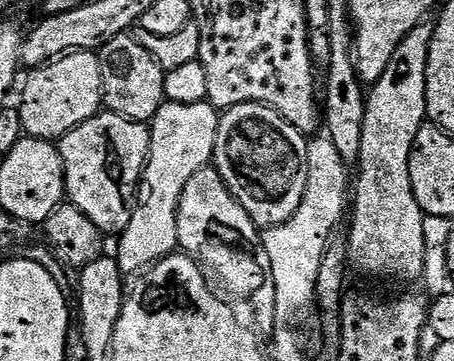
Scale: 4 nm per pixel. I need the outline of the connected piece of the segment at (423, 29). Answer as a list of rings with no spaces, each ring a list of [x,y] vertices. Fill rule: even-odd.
[[[423,23],[418,25],[396,47],[396,55],[384,67],[384,75],[373,82],[366,100],[363,137],[360,153],[356,162],[356,188],[352,193],[352,216],[350,221],[350,237],[348,236],[349,260],[362,273],[370,277],[391,277],[394,281],[414,281],[422,277],[424,271],[423,211],[420,203],[416,203],[416,195],[412,191],[410,178],[410,156],[416,139],[416,131],[427,120],[426,115],[426,72],[428,71],[428,51],[432,43],[434,25]]]

